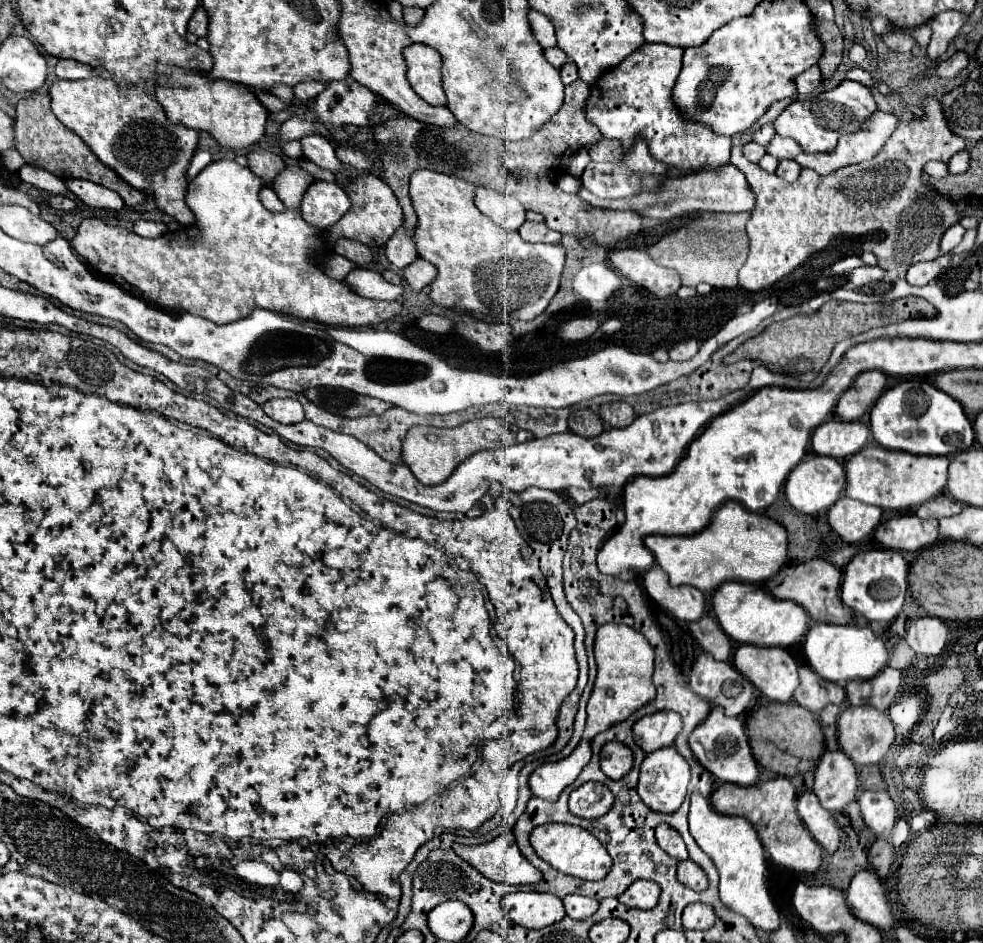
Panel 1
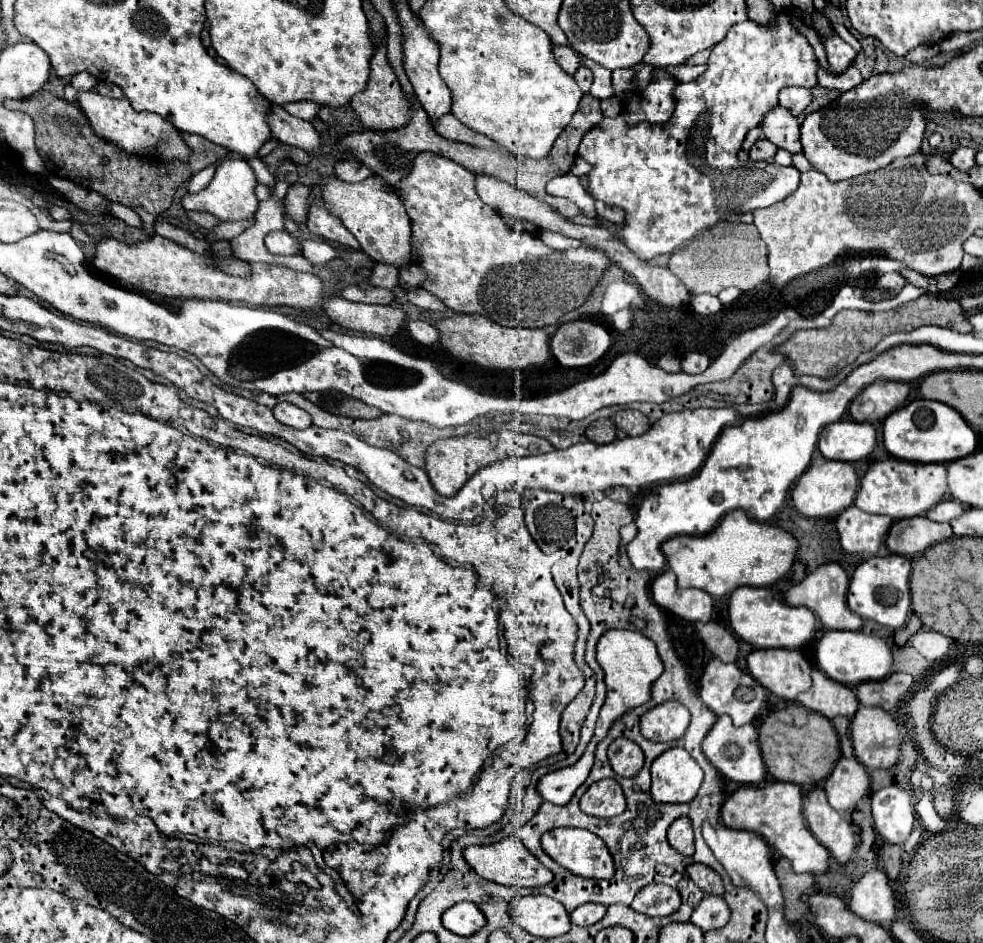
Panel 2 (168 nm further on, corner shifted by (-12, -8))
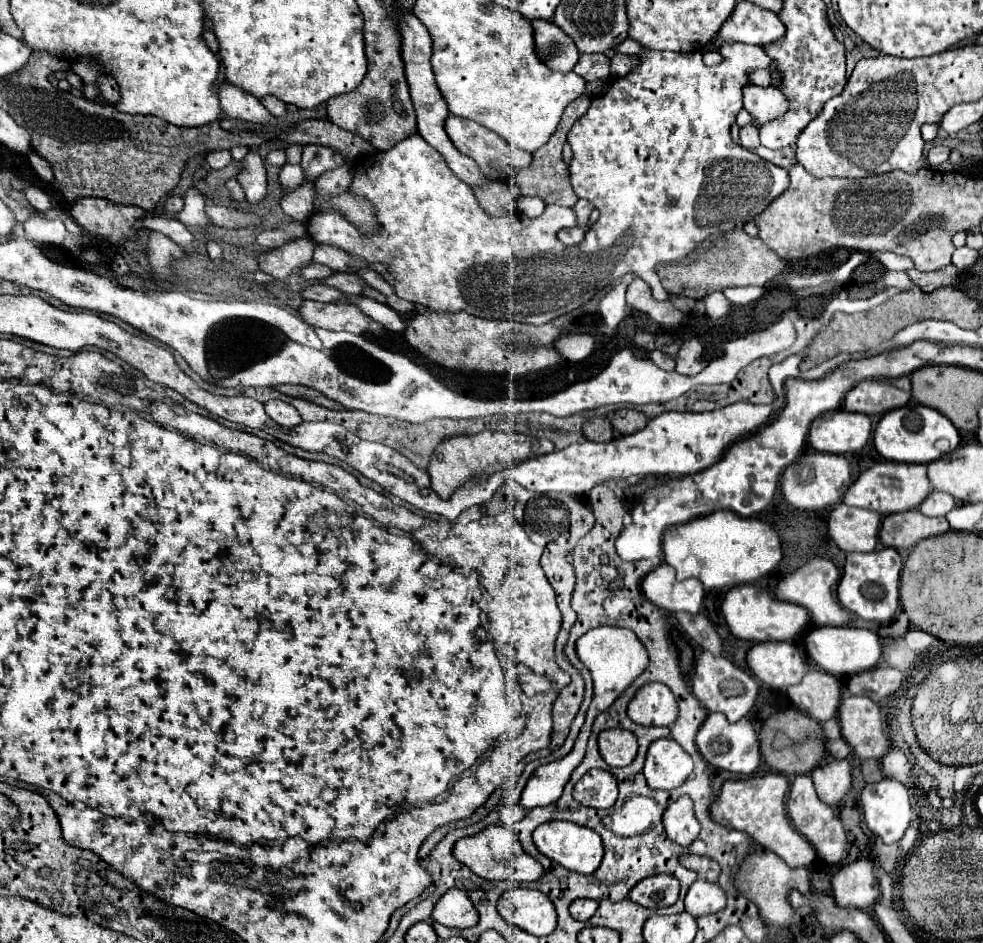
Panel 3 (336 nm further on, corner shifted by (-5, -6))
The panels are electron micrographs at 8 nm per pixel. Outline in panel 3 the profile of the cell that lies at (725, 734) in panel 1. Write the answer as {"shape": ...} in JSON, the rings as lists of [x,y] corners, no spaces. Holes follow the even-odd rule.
{"shape":[[[710,713],[700,727],[696,735],[696,745],[702,753],[702,757],[718,769],[732,771],[732,773],[742,773],[742,775],[752,775],[756,767],[760,765],[760,743],[758,735],[752,727],[752,723],[744,717],[738,723],[730,723],[724,713]]]}

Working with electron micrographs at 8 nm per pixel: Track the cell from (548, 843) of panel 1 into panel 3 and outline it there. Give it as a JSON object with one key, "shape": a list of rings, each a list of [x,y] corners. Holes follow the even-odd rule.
{"shape":[[[550,821],[550,823],[542,823],[534,831],[534,845],[548,859],[560,863],[562,867],[566,867],[570,871],[582,873],[582,875],[594,873],[598,869],[600,861],[602,861],[602,855],[604,855],[600,835],[594,829],[582,827],[582,825],[572,823],[572,821]]]}

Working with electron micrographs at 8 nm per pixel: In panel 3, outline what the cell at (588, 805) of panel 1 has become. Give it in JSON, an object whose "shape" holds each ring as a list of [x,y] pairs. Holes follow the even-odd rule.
{"shape":[[[590,769],[576,785],[574,799],[586,807],[608,809],[618,797],[618,781],[606,769]]]}

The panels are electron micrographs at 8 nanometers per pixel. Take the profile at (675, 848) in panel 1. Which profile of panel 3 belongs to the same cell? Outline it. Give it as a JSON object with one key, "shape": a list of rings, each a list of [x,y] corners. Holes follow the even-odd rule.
{"shape":[[[682,795],[678,801],[668,805],[662,823],[668,837],[682,847],[688,847],[700,833],[700,823],[694,817],[694,805],[688,795]]]}

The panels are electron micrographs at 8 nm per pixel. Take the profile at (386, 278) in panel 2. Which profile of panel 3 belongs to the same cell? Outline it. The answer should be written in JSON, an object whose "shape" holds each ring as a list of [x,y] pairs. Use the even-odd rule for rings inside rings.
{"shape":[[[332,273],[330,277],[322,279],[320,283],[334,287],[334,289],[342,289],[342,293],[348,293],[348,295],[360,295],[366,285],[366,281],[356,273]]]}

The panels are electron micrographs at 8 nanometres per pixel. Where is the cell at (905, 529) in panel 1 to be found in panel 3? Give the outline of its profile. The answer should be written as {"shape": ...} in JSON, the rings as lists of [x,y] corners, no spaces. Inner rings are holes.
{"shape":[[[918,509],[884,517],[880,541],[886,547],[908,549],[926,537],[946,533],[950,529],[946,517],[926,517]]]}

